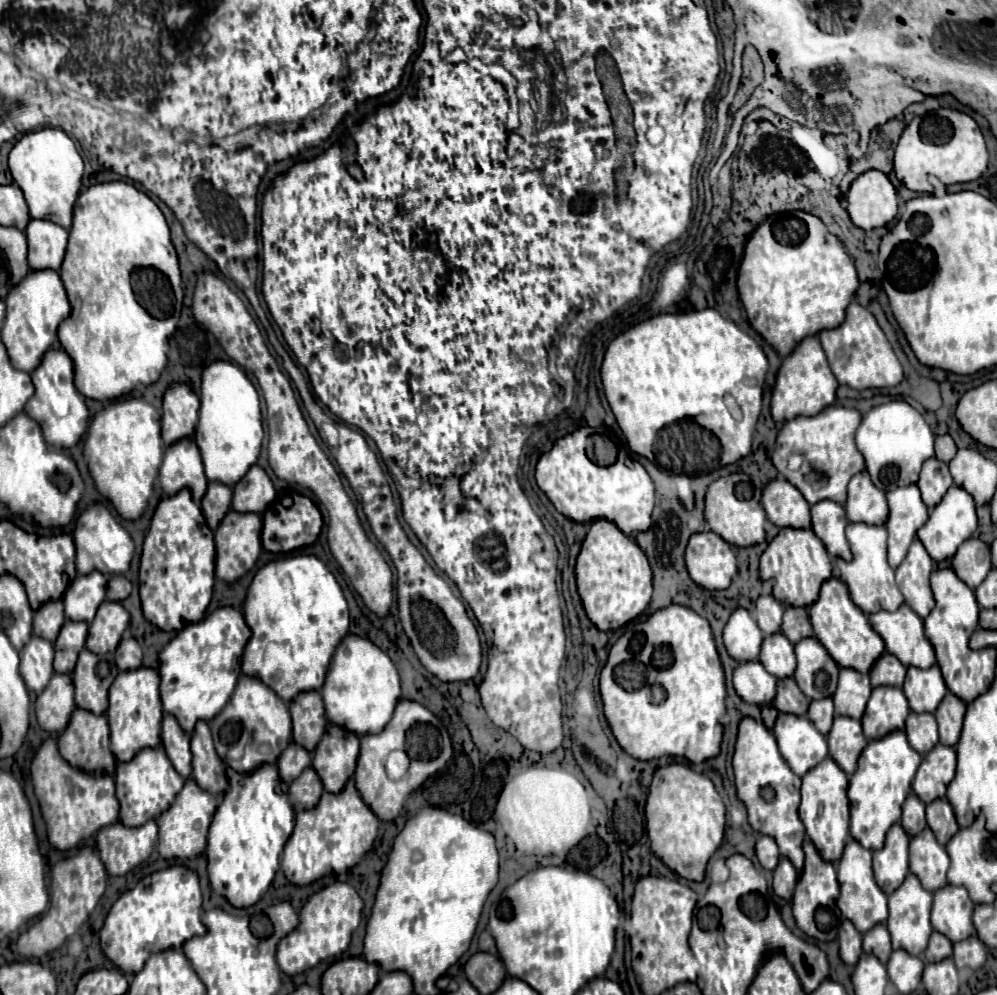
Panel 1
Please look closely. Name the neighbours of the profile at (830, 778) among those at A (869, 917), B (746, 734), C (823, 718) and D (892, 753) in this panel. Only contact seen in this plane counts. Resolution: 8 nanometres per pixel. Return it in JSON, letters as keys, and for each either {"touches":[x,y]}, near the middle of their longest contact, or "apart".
{"A":{"touches":[843,850]},"B":{"touches":[798,808]},"C":"apart","D":{"touches":[849,807]}}

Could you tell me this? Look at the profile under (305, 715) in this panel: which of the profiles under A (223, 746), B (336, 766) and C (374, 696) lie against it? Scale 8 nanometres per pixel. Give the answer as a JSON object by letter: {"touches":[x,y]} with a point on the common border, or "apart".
{"A":{"touches":[291,720]},"B":{"touches":[320,739]},"C":{"touches":[324,707]}}

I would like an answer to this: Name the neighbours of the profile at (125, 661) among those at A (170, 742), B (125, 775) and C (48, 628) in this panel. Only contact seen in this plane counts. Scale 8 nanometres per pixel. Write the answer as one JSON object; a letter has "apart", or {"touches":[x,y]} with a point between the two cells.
{"A":"apart","B":"apart","C":"apart"}

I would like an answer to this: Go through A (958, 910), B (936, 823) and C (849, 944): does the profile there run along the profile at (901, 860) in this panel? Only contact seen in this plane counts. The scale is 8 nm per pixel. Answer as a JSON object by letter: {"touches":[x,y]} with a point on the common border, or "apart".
{"A":"apart","B":"apart","C":"apart"}

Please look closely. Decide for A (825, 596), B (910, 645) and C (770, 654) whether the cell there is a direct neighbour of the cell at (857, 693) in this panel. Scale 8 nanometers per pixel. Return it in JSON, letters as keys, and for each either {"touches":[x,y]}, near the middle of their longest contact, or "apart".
{"A":{"touches":[855,669]},"B":"apart","C":"apart"}

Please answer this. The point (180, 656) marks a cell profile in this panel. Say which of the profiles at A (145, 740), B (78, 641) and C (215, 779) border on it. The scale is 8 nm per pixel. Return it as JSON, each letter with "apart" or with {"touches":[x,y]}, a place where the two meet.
{"A":{"touches":[159,690]},"B":"apart","C":{"touches":[197,722]}}

